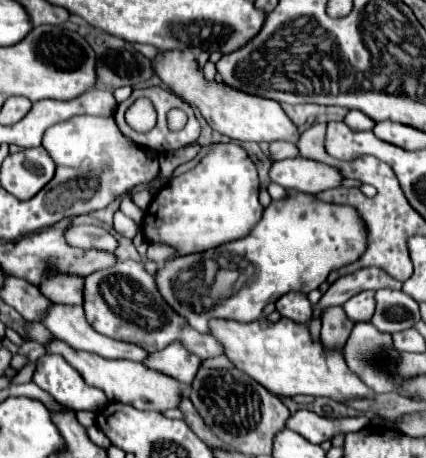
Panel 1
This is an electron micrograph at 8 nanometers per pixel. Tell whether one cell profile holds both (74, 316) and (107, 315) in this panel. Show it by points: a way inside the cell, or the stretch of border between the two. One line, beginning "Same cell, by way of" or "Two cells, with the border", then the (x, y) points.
Two cells, with the border (83, 306), (85, 320), (98, 333), (110, 339), (139, 345), (150, 353)

